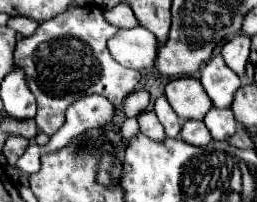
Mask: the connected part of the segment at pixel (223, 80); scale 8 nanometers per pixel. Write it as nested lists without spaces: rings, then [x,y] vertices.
[[[215,56],[201,70],[201,84],[215,108],[231,108],[235,90],[241,86],[241,78],[223,64],[221,56]]]

